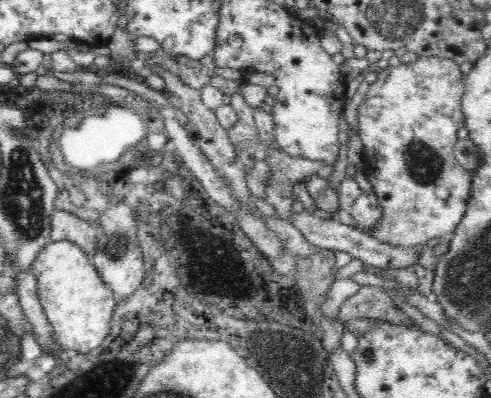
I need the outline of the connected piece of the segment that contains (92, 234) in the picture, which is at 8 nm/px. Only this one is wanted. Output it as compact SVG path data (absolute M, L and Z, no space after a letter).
M56 208L52 214L51 241L71 241L88 253L95 252L95 245L100 235L98 226L84 221L84 218L76 217L76 214L66 213Z

